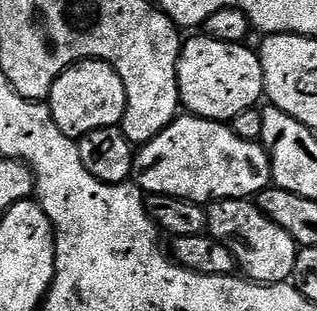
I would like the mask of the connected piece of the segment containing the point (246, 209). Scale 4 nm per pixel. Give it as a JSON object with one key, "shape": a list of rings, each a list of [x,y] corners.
{"shape":[[[218,199],[205,210],[206,231],[213,239],[220,241],[220,245],[228,245],[235,264],[247,280],[264,284],[293,280],[300,250],[298,242],[280,225],[276,225],[276,221],[269,219],[257,202],[250,199]]]}

